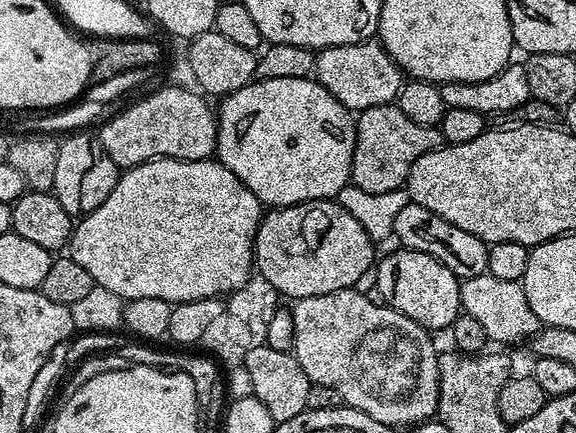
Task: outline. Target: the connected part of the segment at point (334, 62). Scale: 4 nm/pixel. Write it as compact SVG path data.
M377 39L323 48L314 57L313 79L318 81L336 102L340 102L351 113L357 114L372 106L384 106L397 101L398 92L404 83L404 73Z

